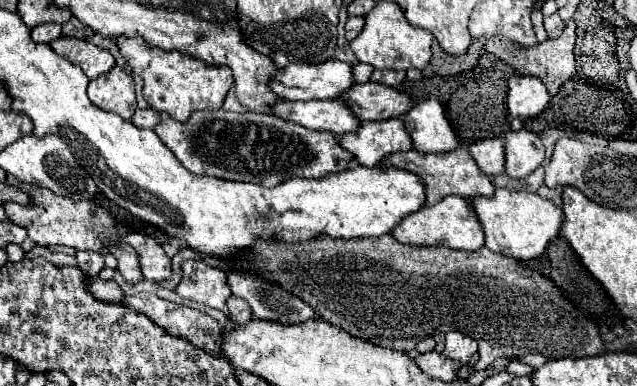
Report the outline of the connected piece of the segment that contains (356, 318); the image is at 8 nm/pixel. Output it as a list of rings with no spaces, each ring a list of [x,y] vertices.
[[[392,234],[378,238],[330,238],[316,236],[306,242],[284,242],[284,240],[264,240],[256,238],[254,248],[240,252],[236,258],[218,258],[202,256],[188,246],[182,246],[180,252],[172,258],[172,276],[162,280],[160,286],[174,290],[182,280],[182,262],[184,260],[202,260],[208,266],[220,268],[224,272],[248,272],[270,284],[278,284],[286,292],[298,296],[308,306],[312,306],[318,316],[356,338],[368,340],[378,346],[392,350],[412,350],[420,340],[436,334],[446,334],[452,330],[466,332],[478,342],[478,362],[476,370],[484,370],[496,358],[542,354],[554,358],[584,358],[598,356],[606,352],[606,342],[600,336],[596,322],[586,318],[560,288],[546,276],[538,274],[532,268],[522,266],[516,258],[490,252],[480,248],[476,252],[452,250],[446,246],[410,246],[398,242]]]

